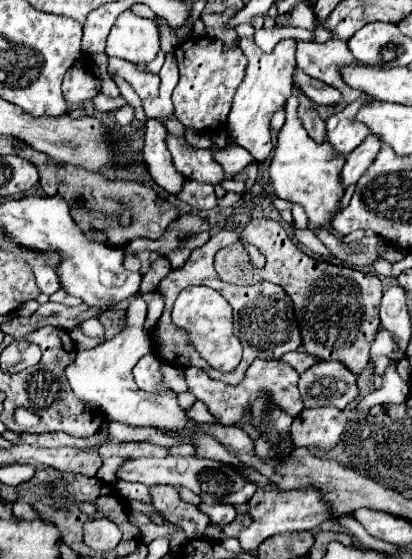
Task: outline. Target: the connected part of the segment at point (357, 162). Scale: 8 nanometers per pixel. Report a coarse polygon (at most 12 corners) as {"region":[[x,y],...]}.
{"region":[[375,136],[351,154],[341,170],[345,186],[373,164],[381,144]]}

